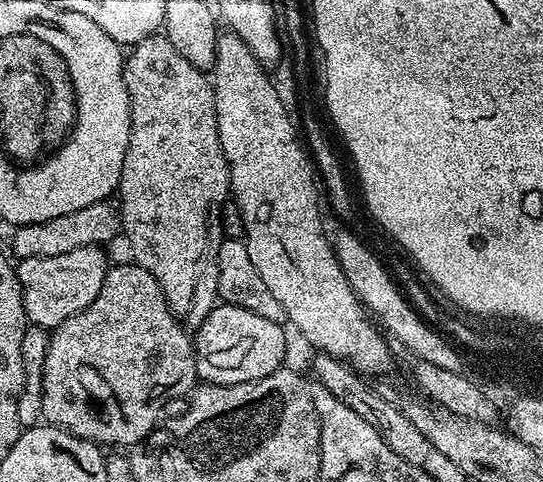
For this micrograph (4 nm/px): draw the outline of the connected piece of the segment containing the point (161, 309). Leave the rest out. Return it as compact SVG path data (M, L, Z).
M126 261L118 267L110 266L99 295L50 334L41 380L41 417L48 426L58 427L88 443L114 443L117 446L114 448L132 449L148 437L158 422L161 406L173 394L184 396L194 390L198 382L195 343L169 308L157 278L147 269Z

